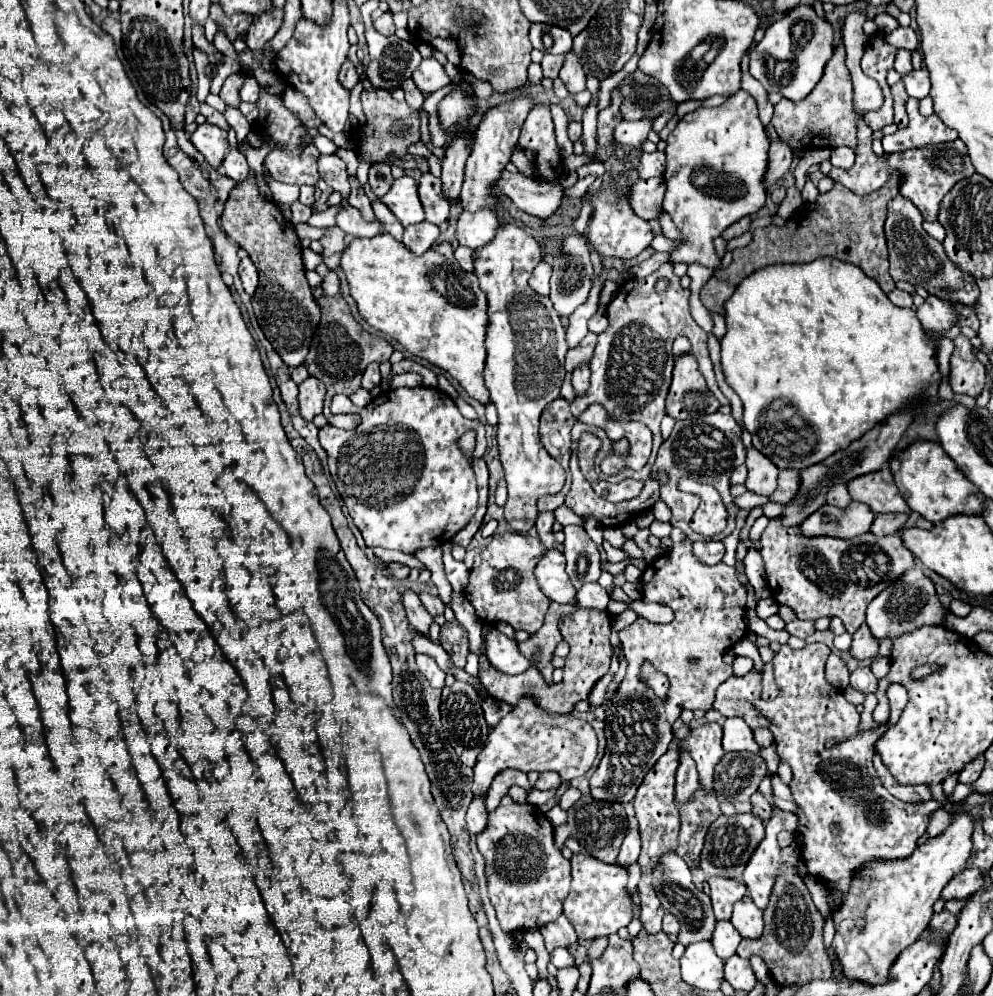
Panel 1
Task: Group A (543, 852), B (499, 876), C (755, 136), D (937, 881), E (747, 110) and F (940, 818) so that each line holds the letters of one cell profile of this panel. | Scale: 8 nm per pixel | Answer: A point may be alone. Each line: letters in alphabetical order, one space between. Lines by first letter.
A B
C E
D
F

